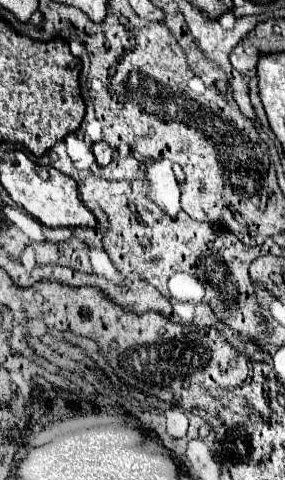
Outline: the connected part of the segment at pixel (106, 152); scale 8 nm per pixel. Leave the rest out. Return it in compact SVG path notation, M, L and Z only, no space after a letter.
M104 140L96 142L96 144L92 146L92 150L94 150L96 162L98 162L100 166L106 166L106 164L110 164L110 160L112 160L112 148L110 148L110 146L108 146Z

